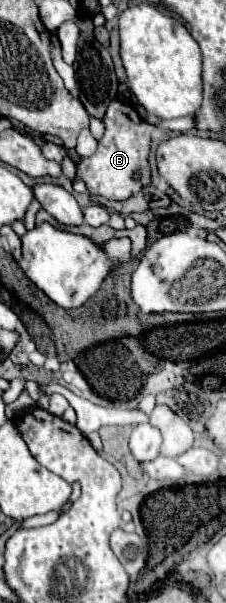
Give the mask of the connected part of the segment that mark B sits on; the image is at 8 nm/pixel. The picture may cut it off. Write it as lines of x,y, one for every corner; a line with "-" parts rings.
115,98
109,104
103,122
105,122
105,134
99,140
99,148
93,156
81,158
81,162
77,164
77,176
87,184
87,192
91,196
125,200
151,184
149,144
155,126
145,122
129,104
121,102
119,98

